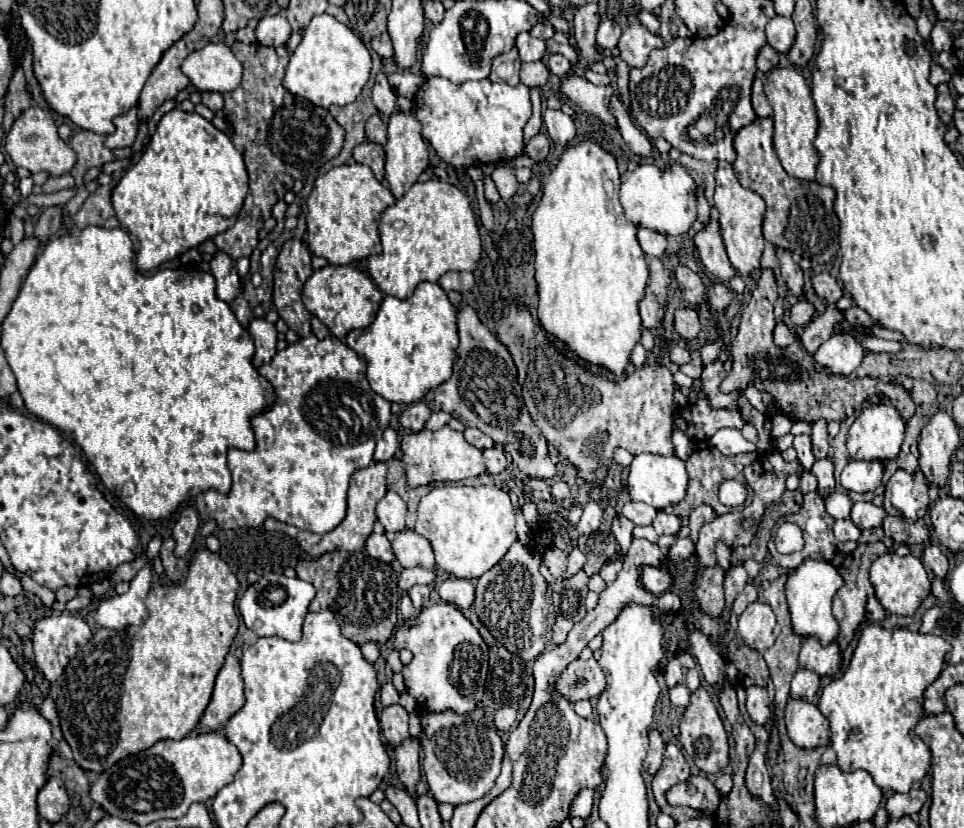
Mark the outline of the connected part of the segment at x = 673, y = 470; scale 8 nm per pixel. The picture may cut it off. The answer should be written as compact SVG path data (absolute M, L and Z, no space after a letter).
M647 453L637 455L629 465L627 487L629 487L631 501L643 501L661 511L669 505L679 503L685 497L685 491L687 491L685 463L677 457L659 457L659 455L647 455Z

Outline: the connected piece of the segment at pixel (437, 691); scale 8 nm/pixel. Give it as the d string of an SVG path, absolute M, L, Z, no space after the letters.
M439 601L435 605L429 605L421 609L417 617L407 619L401 627L397 627L393 635L393 647L397 649L409 649L413 653L413 661L403 667L405 687L407 691L417 699L421 709L427 711L443 711L443 709L455 709L455 713L469 713L477 707L477 703L483 697L483 685L487 677L487 645L481 639L475 625L451 603Z

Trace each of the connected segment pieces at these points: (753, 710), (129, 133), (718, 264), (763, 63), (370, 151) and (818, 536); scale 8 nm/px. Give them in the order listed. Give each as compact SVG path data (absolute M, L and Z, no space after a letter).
M763 687L747 689L747 713L755 723L759 725L767 723L771 709L769 709L769 695Z
M137 107L127 111L121 117L115 117L115 127L117 131L107 135L105 147L107 149L117 149L117 147L131 147L135 137L137 137Z
M709 219L705 225L701 225L699 231L695 233L693 241L695 241L699 257L701 257L703 265L707 267L707 271L711 275L715 275L717 279L721 279L723 283L727 283L735 275L735 269L731 267L731 263L727 259L719 221Z
M763 45L761 51L759 51L759 55L757 55L757 69L763 71L763 73L767 73L767 71L771 71L777 63L779 63L777 51L771 49L769 45Z
M371 141L357 145L357 147L353 149L353 159L355 159L357 163L363 163L363 165L371 167L375 179L377 179L377 181L383 181L383 175L385 175L385 171L383 171L385 151L383 151L381 145L371 143Z
M817 491L803 495L803 505L801 505L799 513L789 517L789 521L793 521L795 525L801 527L805 547L799 553L781 555L771 541L769 553L779 567L793 571L805 559L815 559L815 561L831 561L833 559L833 555L837 553L837 539L833 535L835 519L825 511L825 503Z

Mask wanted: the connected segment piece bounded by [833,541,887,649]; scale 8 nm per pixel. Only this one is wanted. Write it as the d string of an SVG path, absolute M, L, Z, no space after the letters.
M877 541L877 543L859 543L857 549L853 553L849 553L843 561L843 565L839 567L839 575L845 579L845 585L839 589L839 593L835 593L833 597L833 613L835 613L835 619L839 623L839 637L837 637L837 643L841 645L841 649L845 649L851 639L855 637L855 631L859 627L859 623L863 621L863 615L865 615L865 603L867 603L867 595L869 591L873 591L871 583L869 583L869 567L871 563L879 557L887 553L887 547Z

